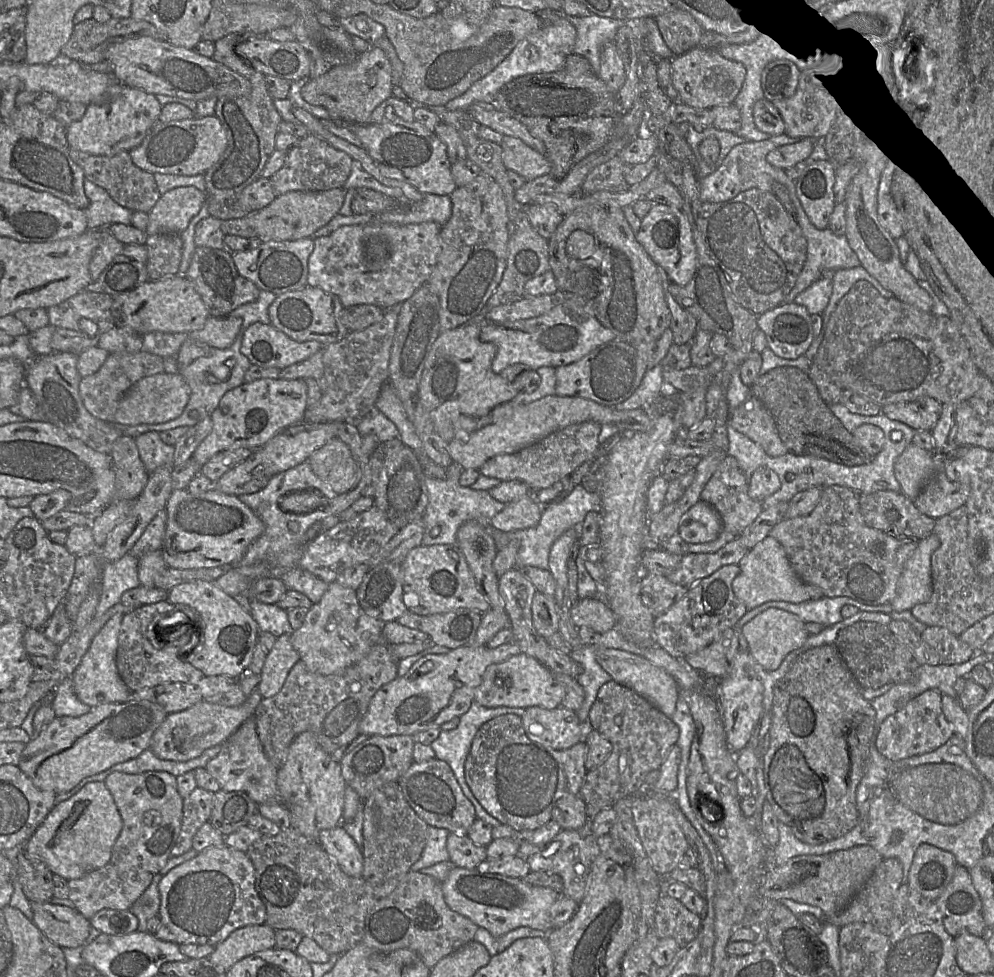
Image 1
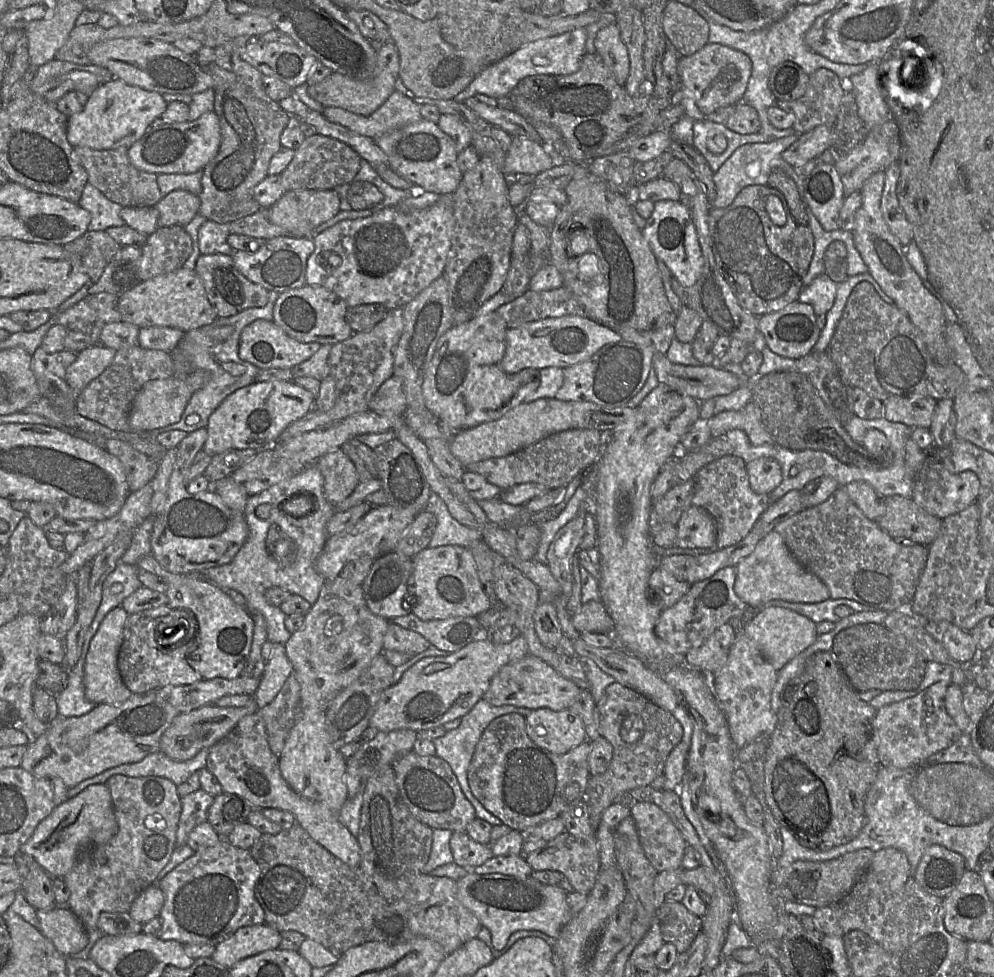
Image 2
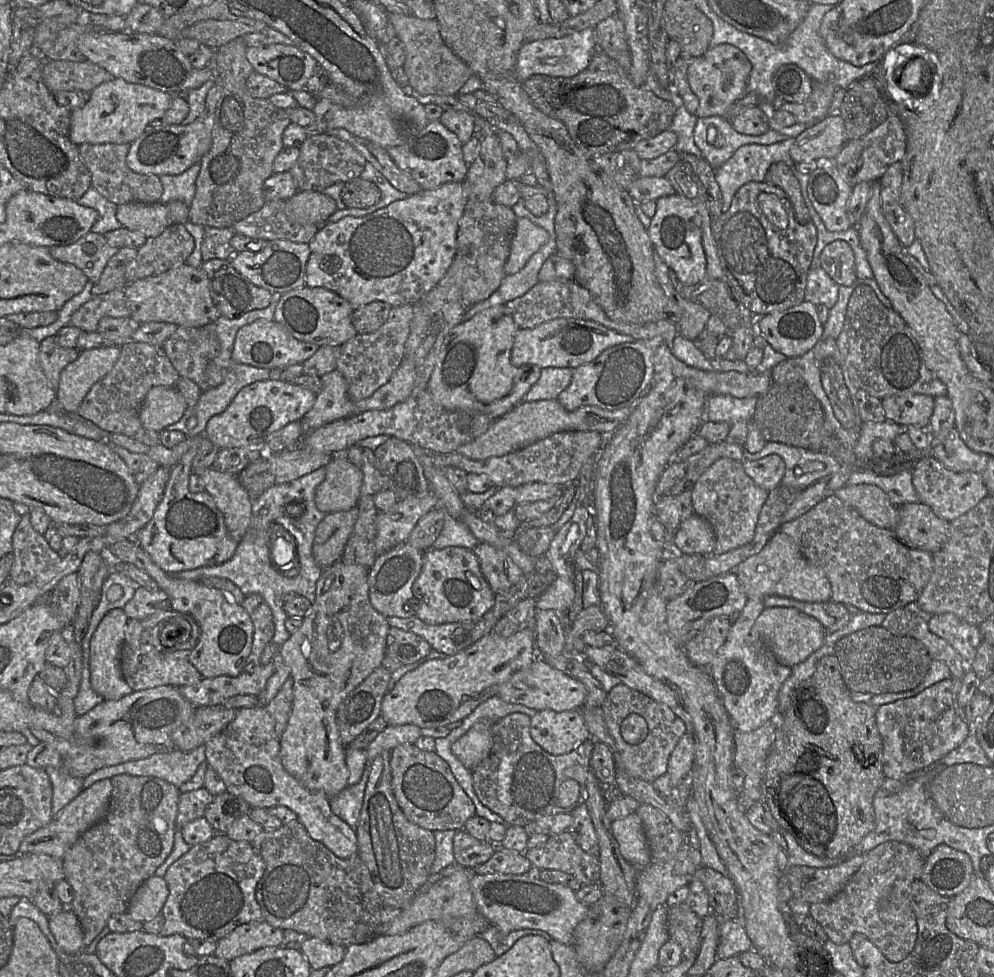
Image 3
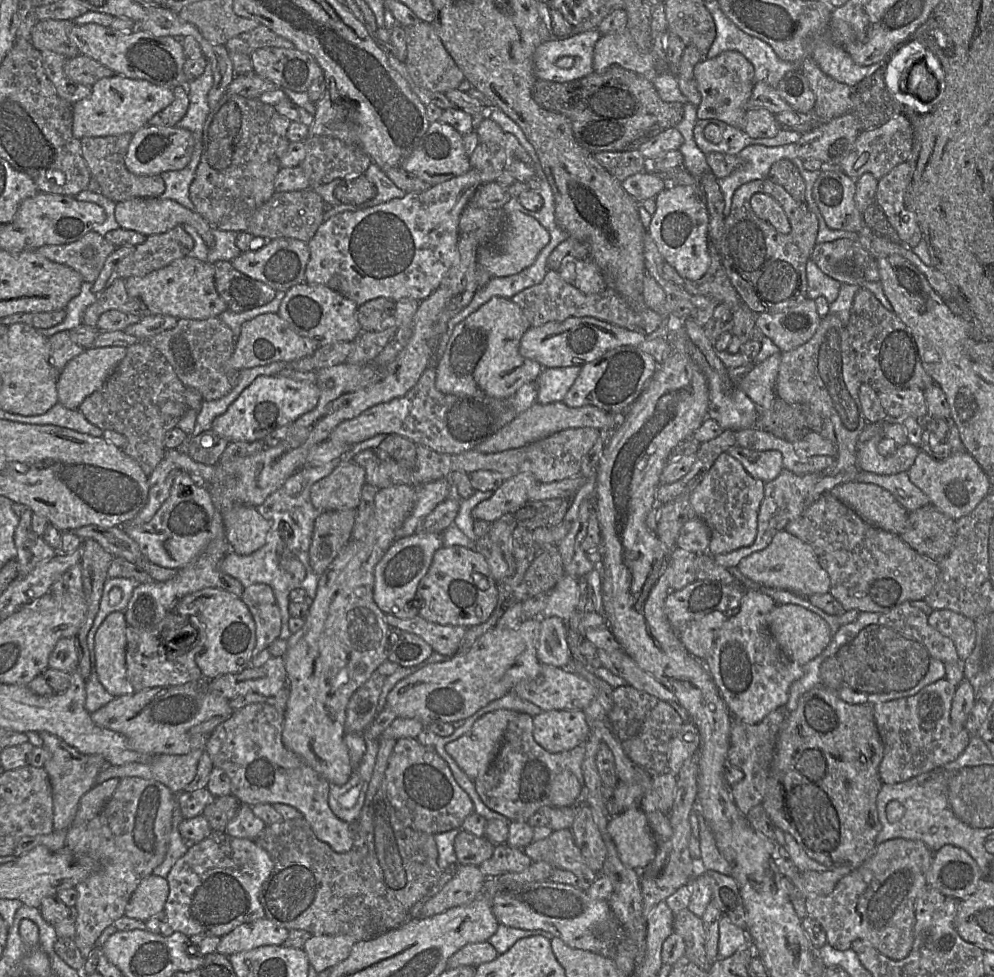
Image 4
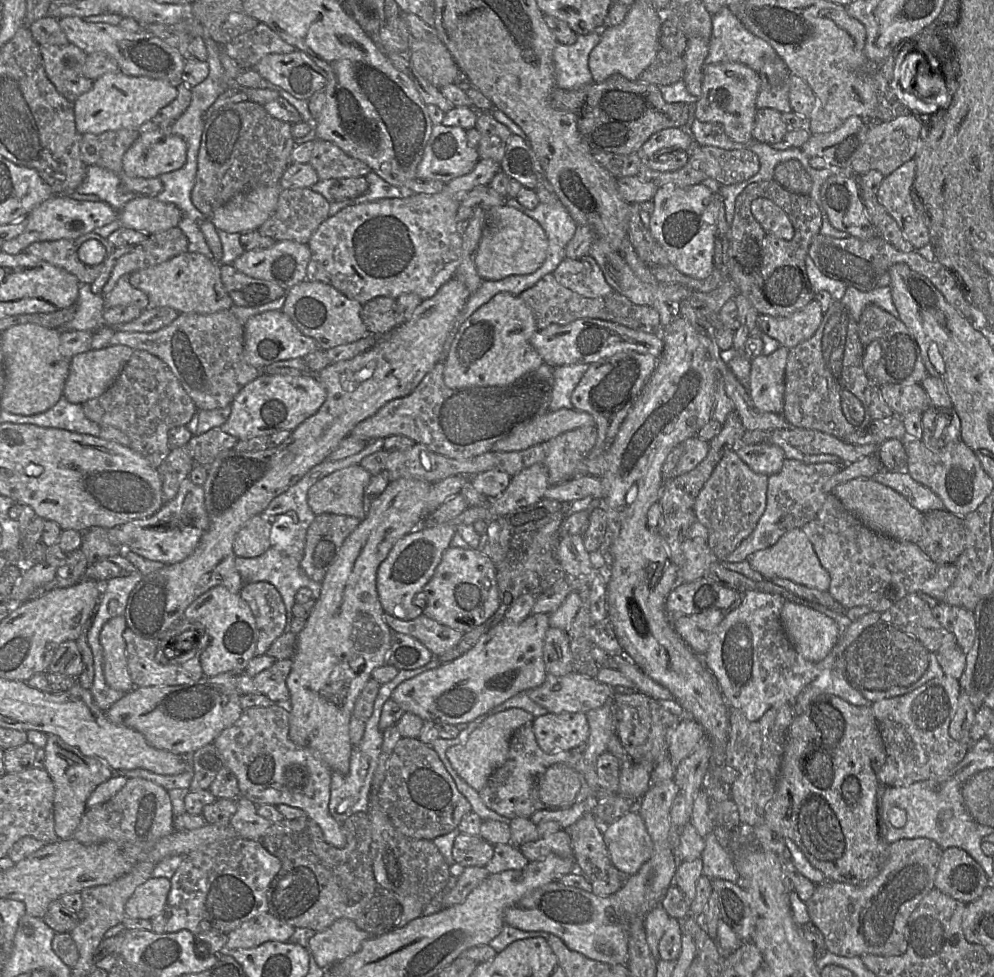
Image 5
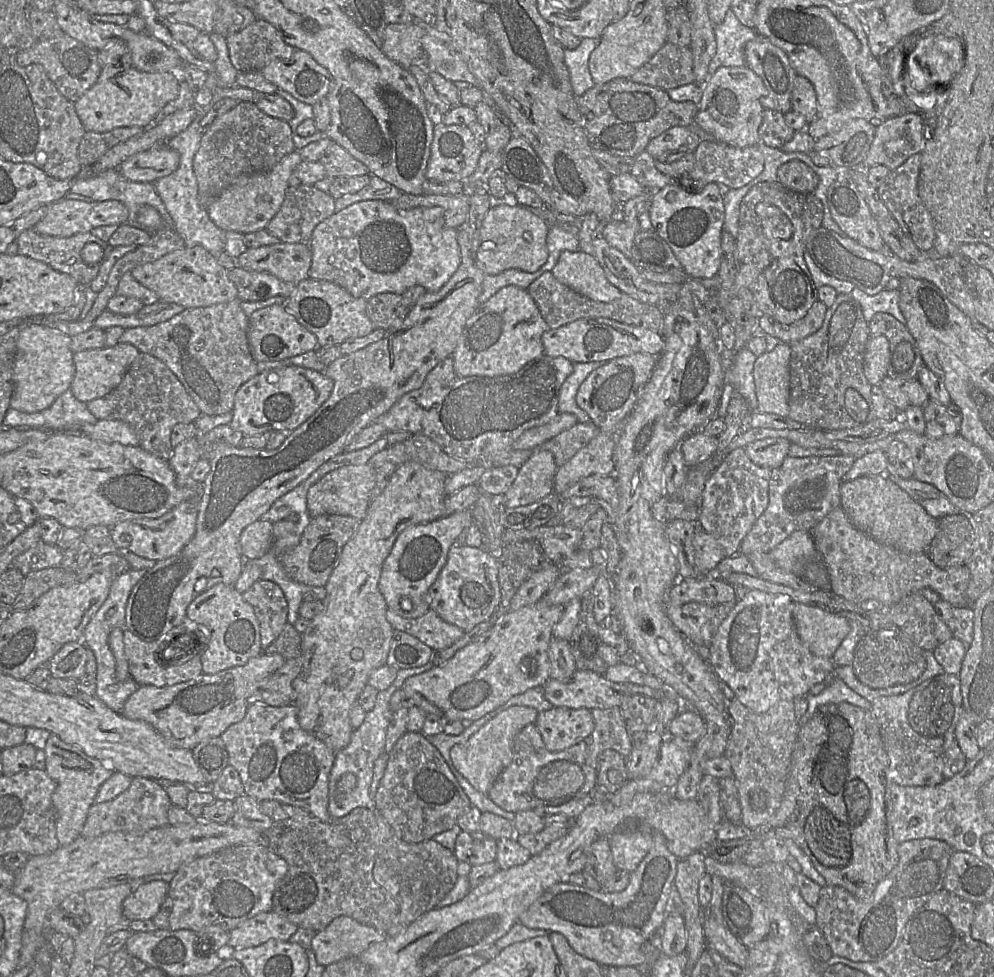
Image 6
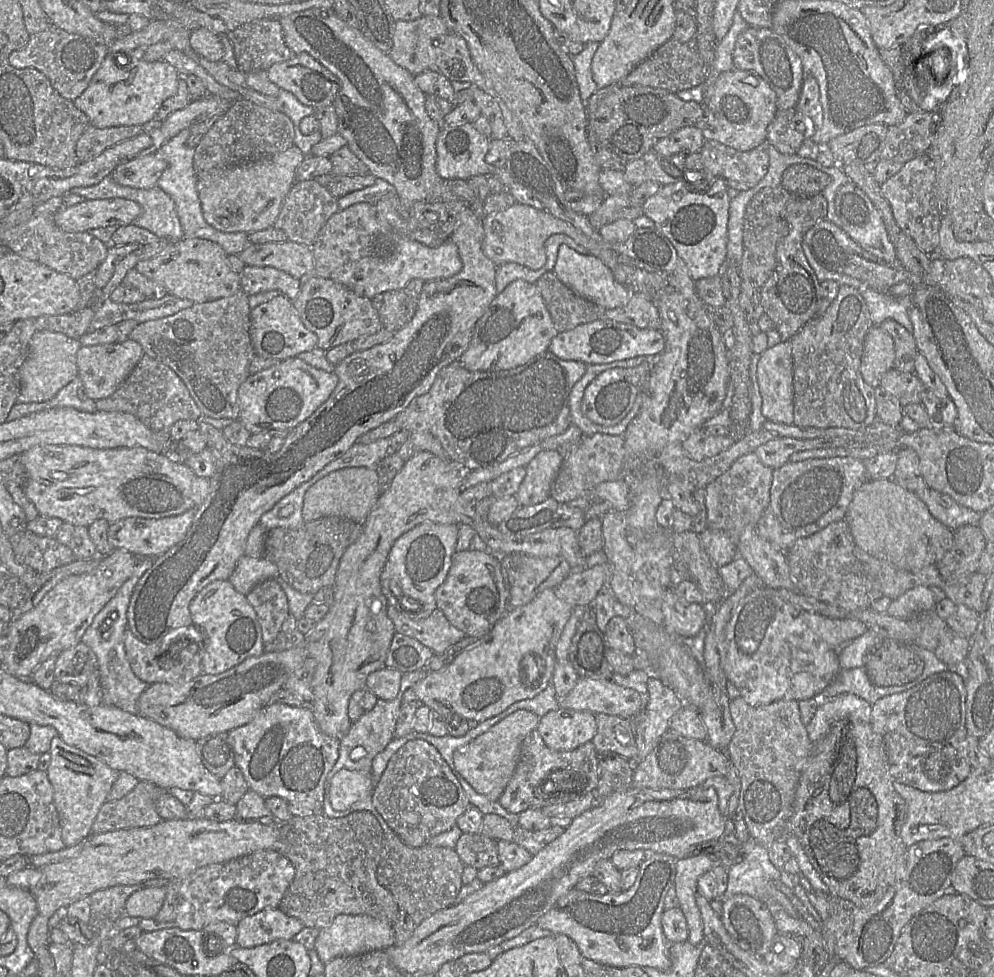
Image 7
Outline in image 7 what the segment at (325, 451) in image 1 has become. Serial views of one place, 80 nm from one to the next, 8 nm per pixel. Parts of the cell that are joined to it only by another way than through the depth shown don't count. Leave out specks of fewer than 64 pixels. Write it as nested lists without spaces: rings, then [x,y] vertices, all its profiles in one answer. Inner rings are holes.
[[[376,467],[341,468],[327,474],[306,491],[302,517],[305,522],[309,522],[321,517],[336,516],[363,525],[381,493]]]

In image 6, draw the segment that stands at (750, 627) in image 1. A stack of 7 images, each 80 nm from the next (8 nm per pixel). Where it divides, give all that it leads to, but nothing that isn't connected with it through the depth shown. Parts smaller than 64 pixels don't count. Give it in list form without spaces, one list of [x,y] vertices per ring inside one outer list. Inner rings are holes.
[[[793,602],[792,615],[800,639],[816,656],[832,659],[851,630],[845,617],[802,603]]]

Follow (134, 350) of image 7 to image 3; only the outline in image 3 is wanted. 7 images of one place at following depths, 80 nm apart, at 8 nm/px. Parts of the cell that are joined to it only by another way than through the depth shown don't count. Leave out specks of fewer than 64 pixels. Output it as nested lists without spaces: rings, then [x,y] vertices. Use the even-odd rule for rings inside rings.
[[[109,346],[81,350],[77,359],[61,371],[59,385],[56,390],[56,401],[66,413],[76,412],[91,387],[113,368],[120,356],[120,347]]]

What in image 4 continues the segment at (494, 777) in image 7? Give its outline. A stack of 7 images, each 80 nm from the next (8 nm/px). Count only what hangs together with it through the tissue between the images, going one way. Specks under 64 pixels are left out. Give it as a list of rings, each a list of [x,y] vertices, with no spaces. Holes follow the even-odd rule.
[[[508,709],[486,713],[466,734],[447,743],[446,752],[470,779],[476,779],[497,756],[508,723],[519,713]]]

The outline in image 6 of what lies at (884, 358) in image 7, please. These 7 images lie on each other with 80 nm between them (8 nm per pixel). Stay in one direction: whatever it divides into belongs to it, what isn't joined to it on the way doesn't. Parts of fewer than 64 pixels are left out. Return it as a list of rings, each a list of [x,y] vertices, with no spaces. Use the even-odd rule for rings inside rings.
[[[883,335],[870,336],[865,347],[863,373],[867,381],[879,385],[887,375],[889,341]]]

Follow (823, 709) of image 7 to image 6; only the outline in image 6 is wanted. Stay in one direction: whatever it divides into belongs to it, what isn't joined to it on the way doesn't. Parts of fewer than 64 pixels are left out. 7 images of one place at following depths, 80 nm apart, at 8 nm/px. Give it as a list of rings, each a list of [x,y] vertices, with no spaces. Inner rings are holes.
[[[839,678],[830,680],[821,693],[817,695],[808,693],[806,697],[808,700],[808,709],[799,721],[800,726],[805,724],[815,711],[824,704],[847,702],[865,710],[870,710],[872,704],[872,702],[854,692]]]

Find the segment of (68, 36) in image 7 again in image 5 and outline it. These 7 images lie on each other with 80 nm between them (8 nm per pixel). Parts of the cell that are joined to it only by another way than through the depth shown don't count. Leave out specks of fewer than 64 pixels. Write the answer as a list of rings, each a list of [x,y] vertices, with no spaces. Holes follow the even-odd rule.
[[[72,43],[64,46],[40,45],[48,79],[68,101],[88,92],[94,81],[83,75],[88,54]]]

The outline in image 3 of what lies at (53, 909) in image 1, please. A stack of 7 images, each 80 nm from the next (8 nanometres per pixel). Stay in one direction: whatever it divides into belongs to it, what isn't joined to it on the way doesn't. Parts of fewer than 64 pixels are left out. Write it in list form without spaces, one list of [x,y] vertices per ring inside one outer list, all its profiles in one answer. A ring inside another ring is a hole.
[[[65,908],[59,914],[48,917],[48,921],[50,931],[64,954],[77,955],[84,950],[83,931],[78,918],[72,910]]]

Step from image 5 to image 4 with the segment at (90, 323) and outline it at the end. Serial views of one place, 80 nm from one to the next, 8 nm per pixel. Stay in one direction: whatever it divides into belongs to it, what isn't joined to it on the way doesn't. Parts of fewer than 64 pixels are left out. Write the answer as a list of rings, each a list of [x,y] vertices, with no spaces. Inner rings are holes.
[[[83,282],[81,292],[78,296],[72,299],[65,308],[66,318],[59,325],[49,328],[38,330],[43,336],[49,338],[62,331],[69,332],[82,325],[82,319],[86,309],[94,304],[97,296],[91,292],[93,284]]]

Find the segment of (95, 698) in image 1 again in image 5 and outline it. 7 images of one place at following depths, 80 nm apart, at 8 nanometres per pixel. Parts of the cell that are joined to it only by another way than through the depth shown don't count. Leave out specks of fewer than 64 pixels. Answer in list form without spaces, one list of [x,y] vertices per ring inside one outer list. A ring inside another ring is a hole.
[[[115,616],[104,624],[100,632],[105,681],[111,688],[125,693],[134,688],[128,670],[126,643],[123,638],[127,627],[125,616]]]

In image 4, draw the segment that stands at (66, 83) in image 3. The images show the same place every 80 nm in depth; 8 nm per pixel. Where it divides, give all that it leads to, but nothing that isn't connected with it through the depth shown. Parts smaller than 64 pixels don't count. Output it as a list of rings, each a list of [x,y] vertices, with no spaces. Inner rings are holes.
[[[85,55],[67,59],[64,72],[70,81],[90,87],[102,78],[115,75],[111,69]]]

